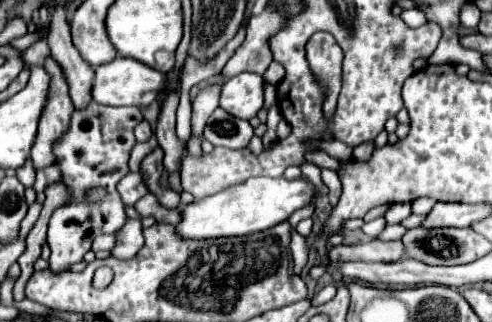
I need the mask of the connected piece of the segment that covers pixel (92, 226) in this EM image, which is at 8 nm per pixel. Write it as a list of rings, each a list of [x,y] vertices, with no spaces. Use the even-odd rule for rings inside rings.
[[[90,103],[84,111],[74,111],[70,131],[64,135],[56,151],[56,163],[62,169],[62,183],[70,187],[70,203],[54,211],[48,227],[48,245],[50,245],[50,271],[62,273],[70,265],[84,259],[92,249],[94,237],[102,233],[116,233],[126,223],[126,211],[120,203],[116,191],[118,181],[128,173],[130,149],[136,145],[134,127],[142,121],[138,107],[108,107],[100,103]]]

